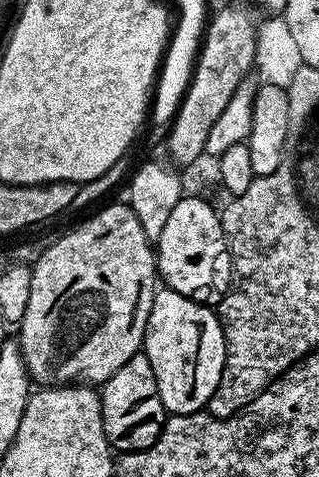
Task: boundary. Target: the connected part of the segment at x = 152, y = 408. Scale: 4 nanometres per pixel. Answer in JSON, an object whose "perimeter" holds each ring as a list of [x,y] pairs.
{"perimeter":[[[139,351],[115,369],[118,370],[100,389],[104,431],[111,449],[118,453],[135,453],[152,447],[152,443],[160,439],[168,414],[160,399],[160,391],[156,391],[156,375],[152,375],[152,363],[148,363],[145,352]]]}

